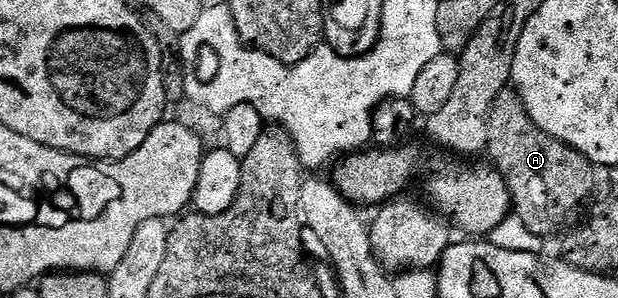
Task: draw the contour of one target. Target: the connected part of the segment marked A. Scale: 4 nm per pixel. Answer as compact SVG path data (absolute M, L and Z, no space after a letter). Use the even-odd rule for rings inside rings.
M515 90L498 93L488 110L486 155L510 189L512 211L535 235L551 236L551 231L558 230L593 194L588 187L588 171L594 164L570 145L538 129Z

